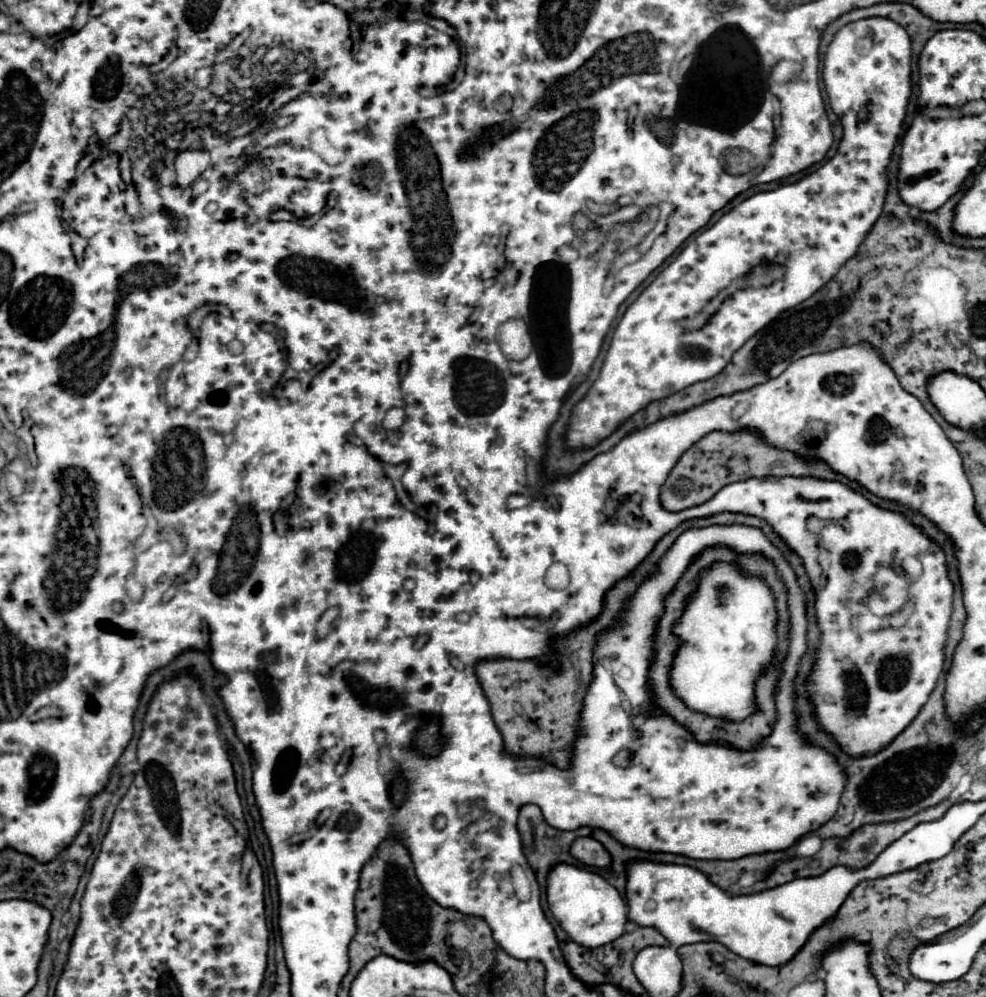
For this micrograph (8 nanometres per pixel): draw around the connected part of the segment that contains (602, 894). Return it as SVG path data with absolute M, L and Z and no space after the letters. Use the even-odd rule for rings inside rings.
M558 864L552 868L548 874L548 904L554 918L578 944L596 948L624 934L628 908L623 897L599 873L592 870L570 864Z

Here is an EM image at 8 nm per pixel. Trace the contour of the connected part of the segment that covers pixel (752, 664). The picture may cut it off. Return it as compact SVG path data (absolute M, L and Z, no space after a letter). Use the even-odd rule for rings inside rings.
M718 564L712 570L700 574L698 594L692 600L674 626L674 634L682 640L682 648L676 654L670 682L674 692L692 710L704 712L708 716L718 716L726 720L742 720L750 716L754 708L754 682L758 674L770 664L772 650L776 648L776 608L768 586L758 578L746 578L736 568L728 564Z

